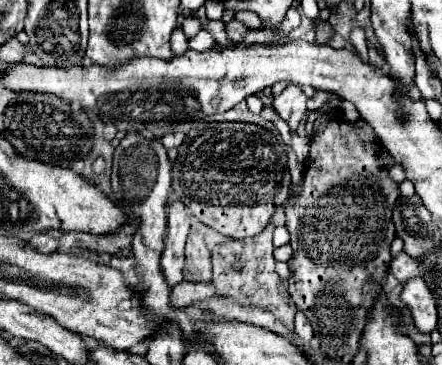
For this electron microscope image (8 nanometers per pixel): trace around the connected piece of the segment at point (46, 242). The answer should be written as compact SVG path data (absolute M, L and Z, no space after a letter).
M37 233L37 235L29 241L29 245L31 245L33 249L37 249L39 253L53 253L53 251L57 251L57 239L49 237L47 233Z

